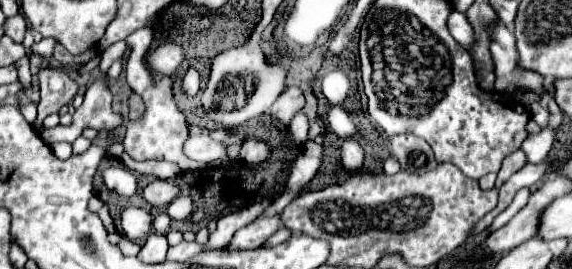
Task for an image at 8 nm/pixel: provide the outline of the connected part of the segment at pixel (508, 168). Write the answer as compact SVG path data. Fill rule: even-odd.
M517 150L517 152L515 152L515 156L505 158L505 162L503 162L503 166L501 166L499 174L497 174L495 188L501 188L501 186L503 186L503 182L505 182L511 174L515 174L519 168L523 168L523 164L525 164L525 154L523 154L523 150Z

